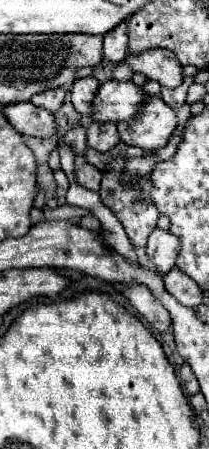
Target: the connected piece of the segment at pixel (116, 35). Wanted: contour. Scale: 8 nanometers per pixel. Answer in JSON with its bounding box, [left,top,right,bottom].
[103,23,127,63]

